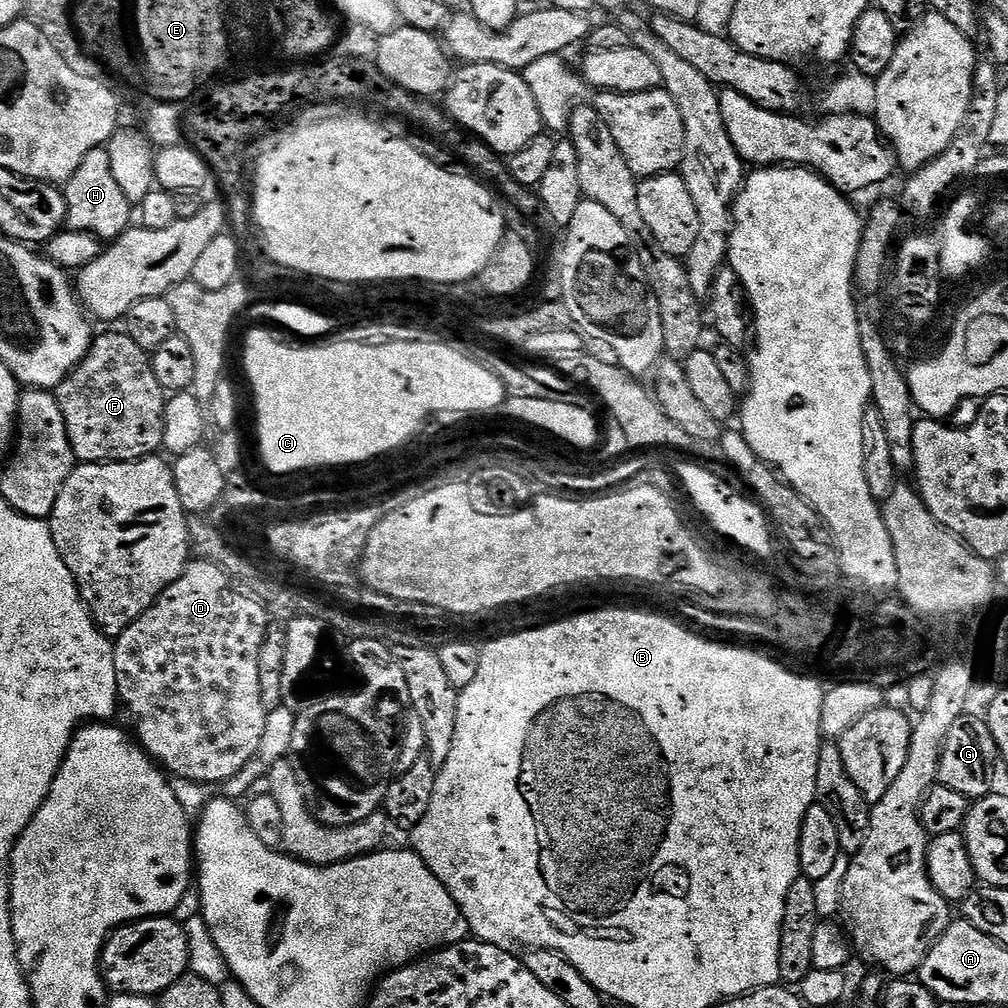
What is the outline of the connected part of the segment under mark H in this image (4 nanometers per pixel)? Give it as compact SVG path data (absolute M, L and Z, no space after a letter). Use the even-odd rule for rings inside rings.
M107 147L86 154L82 166L63 189L68 207L67 227L73 232L89 232L101 242L111 242L127 232L134 220L133 205L128 203L121 177L112 169L112 156Z

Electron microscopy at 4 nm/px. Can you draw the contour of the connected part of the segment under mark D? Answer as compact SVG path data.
M193 559L170 587L161 592L159 598L148 607L145 612L122 634L115 637L112 649L114 650L114 674L118 674L119 703L128 707L132 720L136 723L135 739L141 748L156 761L165 773L173 777L181 776L184 780L193 780L196 784L224 784L232 780L252 759L268 732L270 714L262 706L262 693L258 686L258 650L262 650L262 642L267 636L270 627L270 617L264 605L255 595L247 596L244 592L232 588L228 581L229 573L219 564L210 560Z

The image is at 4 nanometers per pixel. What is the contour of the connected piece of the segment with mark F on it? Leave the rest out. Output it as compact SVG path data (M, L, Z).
M104 332L92 341L88 357L55 389L66 418L72 453L81 464L145 460L164 446L166 393L154 378L152 357L127 332Z

